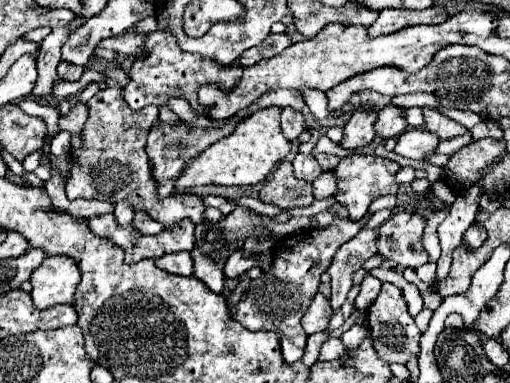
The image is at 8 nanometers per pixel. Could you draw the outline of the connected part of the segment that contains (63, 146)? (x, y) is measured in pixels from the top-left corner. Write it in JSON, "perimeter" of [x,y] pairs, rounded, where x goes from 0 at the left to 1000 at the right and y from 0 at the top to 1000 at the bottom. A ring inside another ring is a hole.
{"perimeter":[[[122,339],[108,355],[98,379],[98,399],[106,407],[129,407],[137,392],[139,350]]]}

